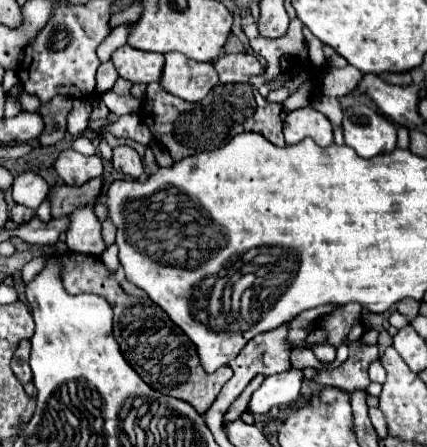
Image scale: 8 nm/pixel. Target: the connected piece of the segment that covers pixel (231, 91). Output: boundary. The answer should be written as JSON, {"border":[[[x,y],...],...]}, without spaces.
{"border":[[[233,53],[223,55],[213,63],[219,73],[219,83],[209,91],[209,95],[197,103],[181,101],[179,97],[161,89],[159,83],[147,85],[145,99],[139,111],[143,123],[151,129],[157,143],[161,143],[173,161],[181,161],[201,151],[215,151],[229,143],[231,137],[239,133],[261,133],[267,141],[277,147],[285,147],[281,105],[267,103],[263,95],[249,83],[251,75],[263,75],[265,67],[253,53]]]}

